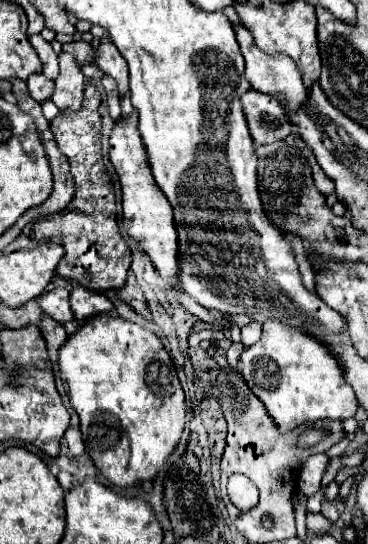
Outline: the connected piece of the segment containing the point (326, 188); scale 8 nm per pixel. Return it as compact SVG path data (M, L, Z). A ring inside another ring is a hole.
M310 154L308 156L308 162L310 162L310 166L312 166L312 176L314 176L314 184L316 184L316 188L322 192L322 194L332 194L334 192L334 184L332 184L332 180L328 178L328 176L324 176L324 172L322 172L322 168L318 166L318 162L316 162L316 158Z

